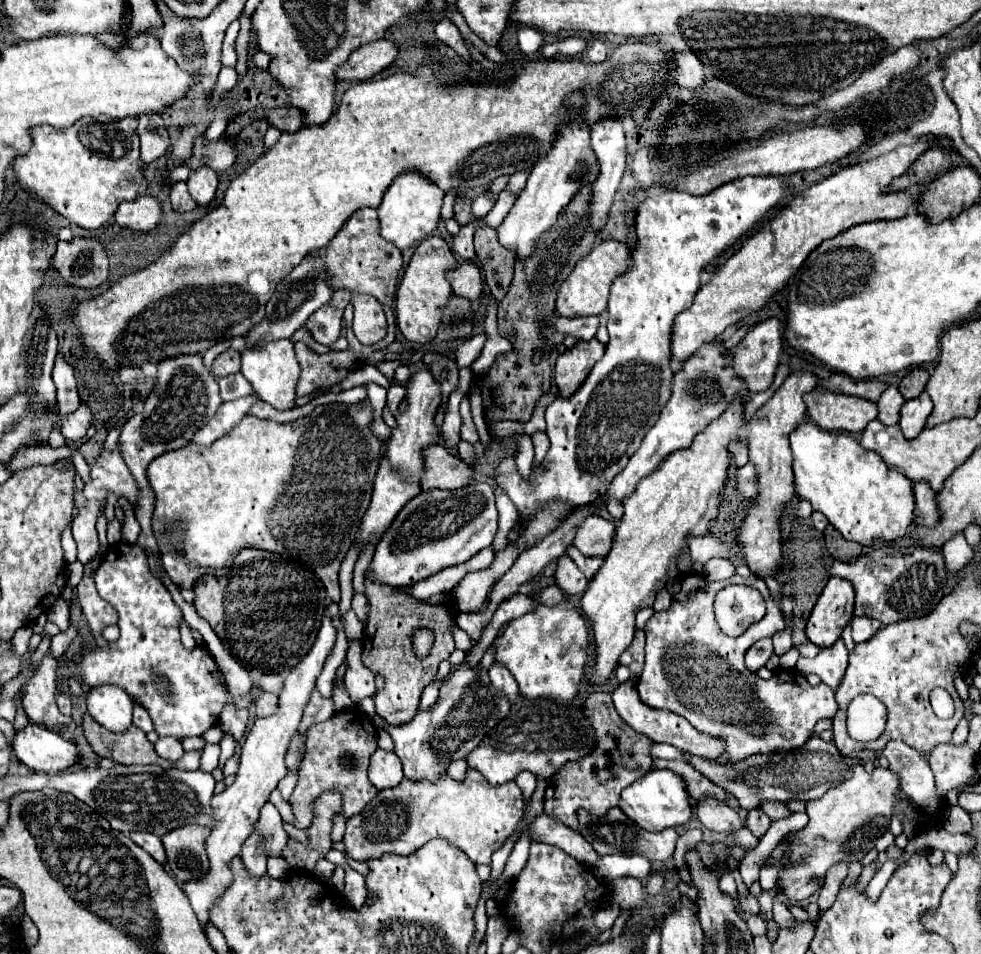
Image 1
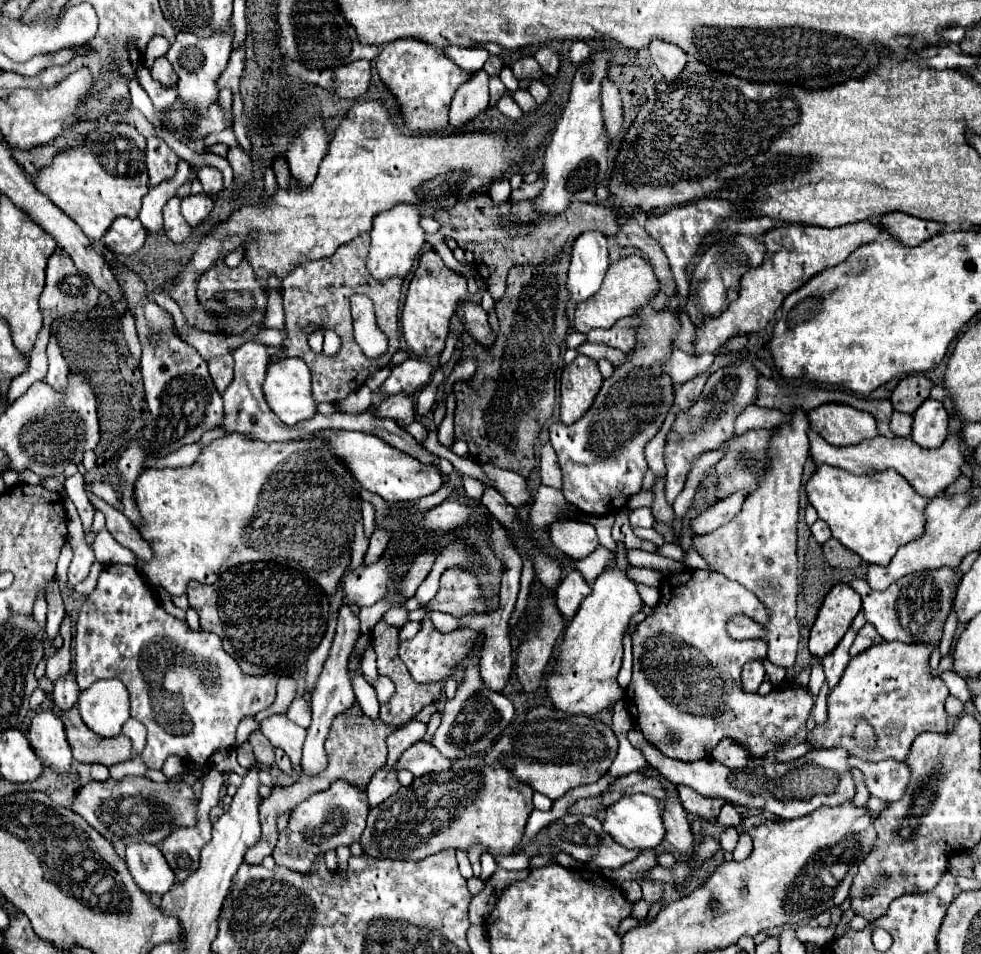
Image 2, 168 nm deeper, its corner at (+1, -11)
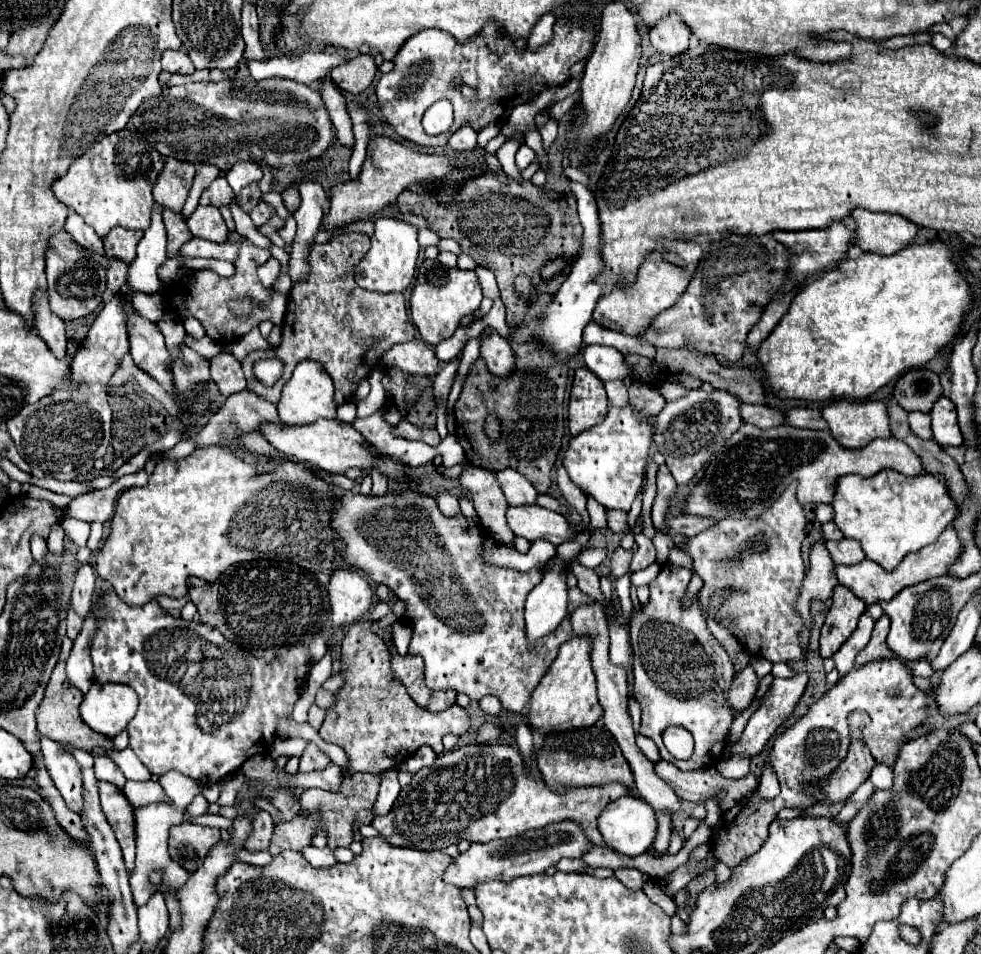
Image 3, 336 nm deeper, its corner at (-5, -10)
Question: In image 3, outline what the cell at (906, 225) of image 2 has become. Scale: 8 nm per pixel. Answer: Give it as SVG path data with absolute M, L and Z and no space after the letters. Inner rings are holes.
M852 210L854 222L854 246L864 252L876 254L896 254L904 244L916 238L918 226L900 218L898 214L876 214L868 210Z

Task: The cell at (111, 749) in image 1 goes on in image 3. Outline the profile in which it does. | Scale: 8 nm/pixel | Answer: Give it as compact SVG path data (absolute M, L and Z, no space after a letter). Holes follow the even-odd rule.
M58 662L54 672L52 672L52 678L46 686L46 694L44 694L44 700L40 702L38 706L38 714L36 714L36 720L38 720L38 732L40 736L46 736L50 740L56 740L60 744L70 744L74 748L82 748L82 750L92 750L94 746L104 746L106 750L112 750L112 740L108 738L102 738L102 734L90 730L80 714L78 714L78 708L80 708L80 702L82 702L82 692L76 688L76 686L70 686L70 680L66 678L66 670L64 670L64 662Z

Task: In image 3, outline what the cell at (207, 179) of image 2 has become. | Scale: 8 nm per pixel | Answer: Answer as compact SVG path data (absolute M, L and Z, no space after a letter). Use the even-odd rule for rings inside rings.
M218 176L200 196L200 204L202 206L216 206L216 208L222 208L222 206L228 206L230 202L234 200L234 192L232 188L228 186L226 178L224 176Z

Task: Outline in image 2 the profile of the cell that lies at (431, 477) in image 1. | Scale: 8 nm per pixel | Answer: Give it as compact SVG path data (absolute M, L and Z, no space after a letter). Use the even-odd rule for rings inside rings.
M320 431L316 433L330 441L330 447L334 455L340 455L344 463L348 463L348 469L352 475L360 481L360 485L372 493L378 493L388 503L402 503L402 501L414 501L426 495L436 493L442 487L442 473L432 463L420 463L416 457L392 447L390 443L382 441L376 435L368 433L354 433L354 431Z

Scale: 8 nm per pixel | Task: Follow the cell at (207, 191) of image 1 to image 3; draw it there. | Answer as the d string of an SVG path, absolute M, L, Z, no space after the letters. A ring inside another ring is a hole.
M198 206L188 220L192 236L222 244L228 240L228 228L222 220L222 214L214 206Z

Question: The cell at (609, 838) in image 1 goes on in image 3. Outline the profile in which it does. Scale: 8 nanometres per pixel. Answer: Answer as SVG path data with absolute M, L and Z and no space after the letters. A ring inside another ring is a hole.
M558 822L538 830L528 830L520 836L506 840L492 840L488 844L474 842L466 852L452 858L452 864L442 874L442 880L460 888L474 888L476 884L488 880L510 882L520 876L542 874L550 866L558 864L558 860L562 858L580 858L590 846L592 846L590 840L584 836L582 828L576 822Z

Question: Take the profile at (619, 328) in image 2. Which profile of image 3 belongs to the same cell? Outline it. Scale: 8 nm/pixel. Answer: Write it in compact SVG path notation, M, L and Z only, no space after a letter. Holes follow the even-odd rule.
M732 234L714 242L700 260L688 290L640 338L654 346L688 348L702 356L722 354L728 362L736 362L746 348L746 334L760 320L760 310L770 302L770 290L778 290L782 284L782 270L786 270L786 248L772 234Z

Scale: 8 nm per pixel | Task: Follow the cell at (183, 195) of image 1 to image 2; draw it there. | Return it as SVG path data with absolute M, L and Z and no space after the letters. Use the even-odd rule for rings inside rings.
M174 197L164 207L164 231L174 241L180 243L190 235L190 227L180 213L180 199Z

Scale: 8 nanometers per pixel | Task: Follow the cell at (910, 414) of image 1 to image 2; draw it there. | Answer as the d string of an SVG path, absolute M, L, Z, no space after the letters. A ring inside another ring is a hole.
M926 399L922 407L914 413L912 441L920 447L938 447L948 435L948 413L942 401Z

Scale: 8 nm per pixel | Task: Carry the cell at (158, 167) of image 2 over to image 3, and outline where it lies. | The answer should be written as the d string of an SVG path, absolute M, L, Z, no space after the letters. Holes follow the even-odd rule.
M168 158L154 186L156 204L168 210L174 210L178 214L188 198L194 174L196 174L194 164L180 162L176 158Z

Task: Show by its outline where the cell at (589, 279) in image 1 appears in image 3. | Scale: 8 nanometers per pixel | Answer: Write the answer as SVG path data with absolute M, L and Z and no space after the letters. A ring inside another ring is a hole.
M646 260L642 264L642 268L638 270L638 278L632 288L618 288L616 286L608 296L602 296L598 300L596 310L594 310L594 322L598 322L600 326L606 326L610 330L622 332L622 334L640 336L650 328L650 322L662 310L676 304L676 300L684 294L690 280L692 280L692 274L676 264L670 264L666 260L662 260L662 262Z

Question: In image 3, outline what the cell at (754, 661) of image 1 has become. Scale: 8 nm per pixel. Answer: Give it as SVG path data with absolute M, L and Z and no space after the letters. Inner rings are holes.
M746 666L730 684L728 694L726 694L726 704L734 712L742 712L746 706L750 706L756 690L758 690L758 676L752 670L752 666Z

